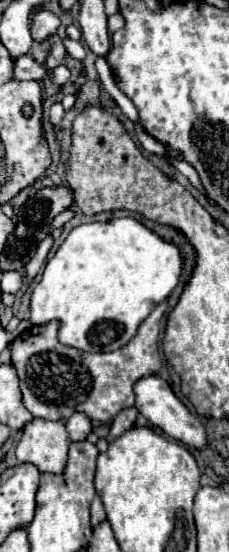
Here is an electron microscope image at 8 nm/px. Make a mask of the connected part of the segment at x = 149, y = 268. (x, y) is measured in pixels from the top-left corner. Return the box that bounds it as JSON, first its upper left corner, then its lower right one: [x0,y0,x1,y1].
[31,216,183,352]

